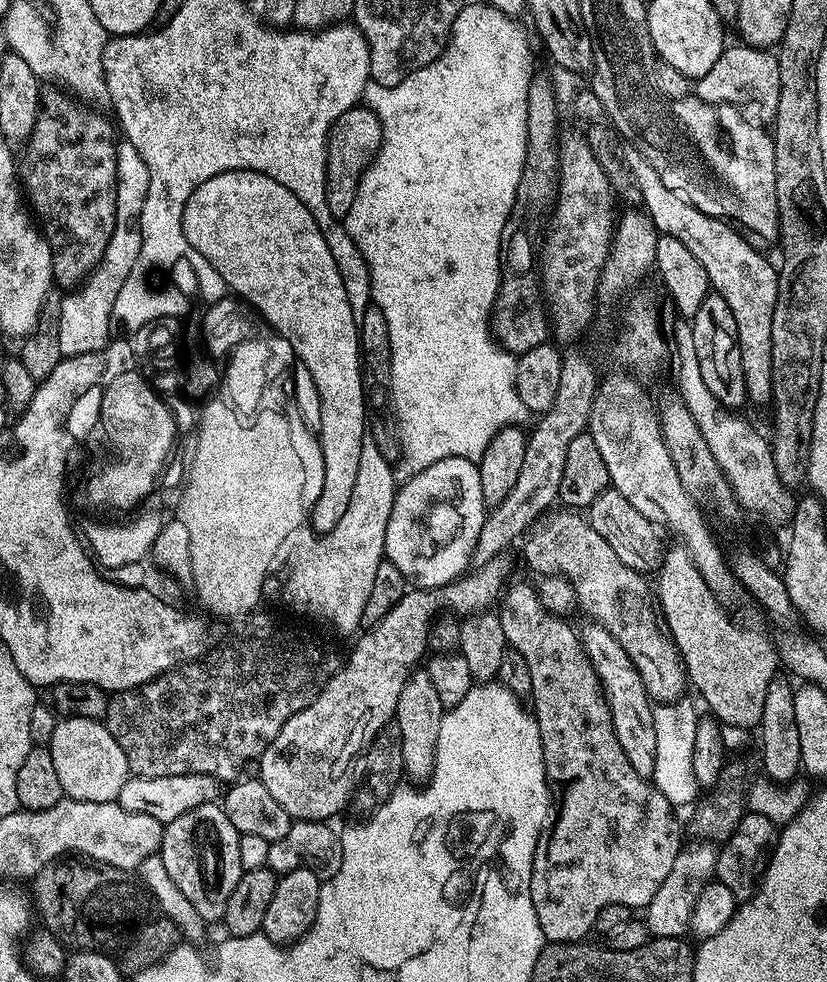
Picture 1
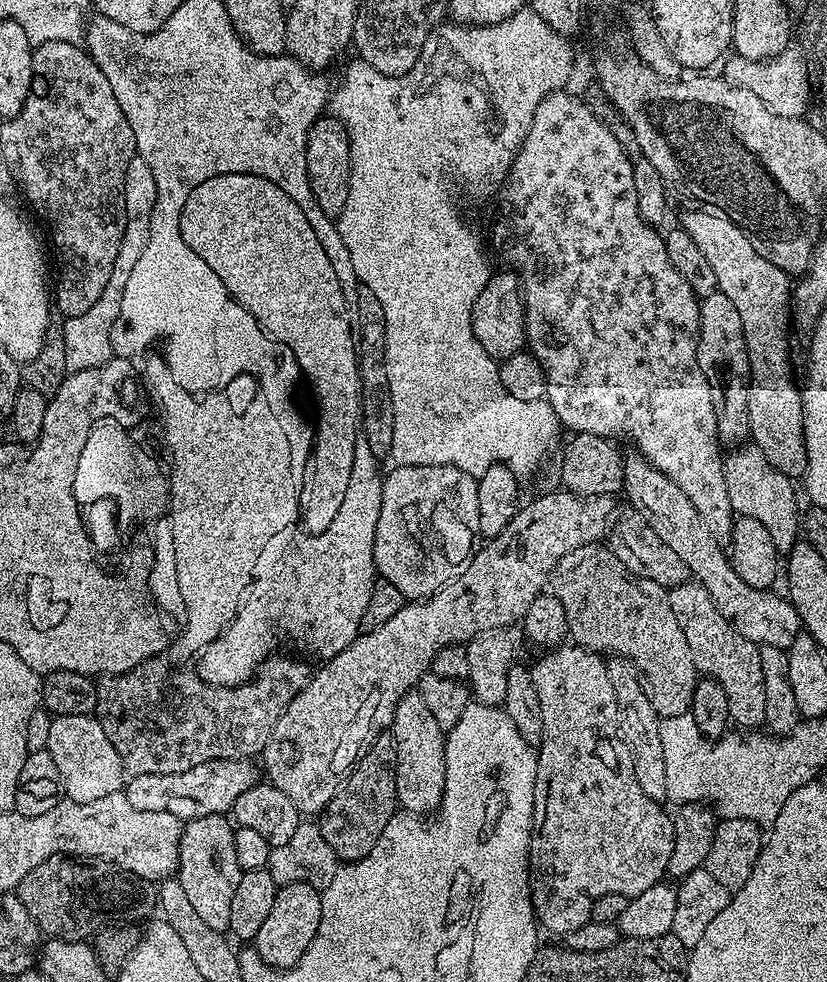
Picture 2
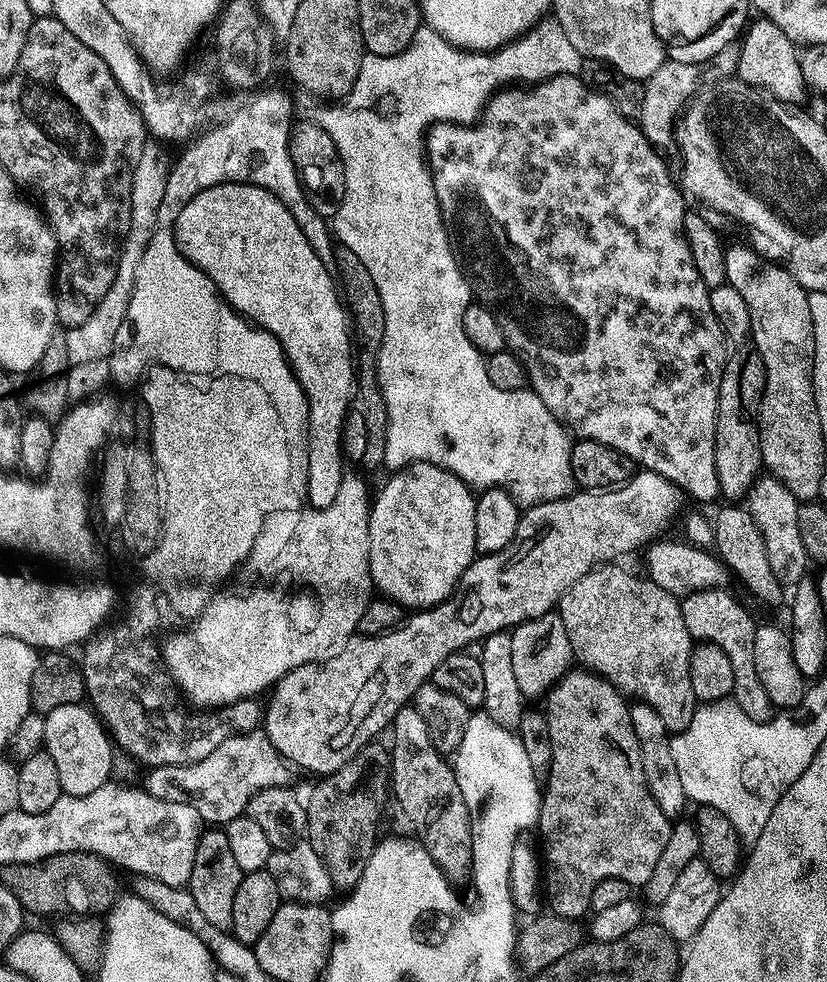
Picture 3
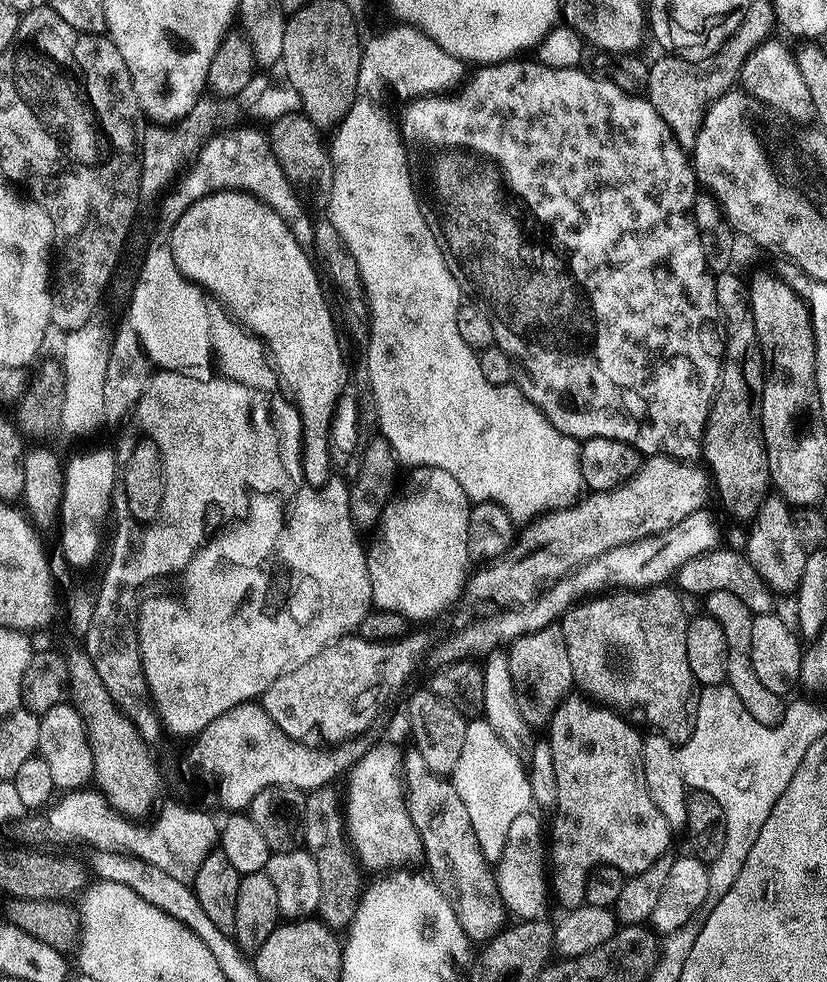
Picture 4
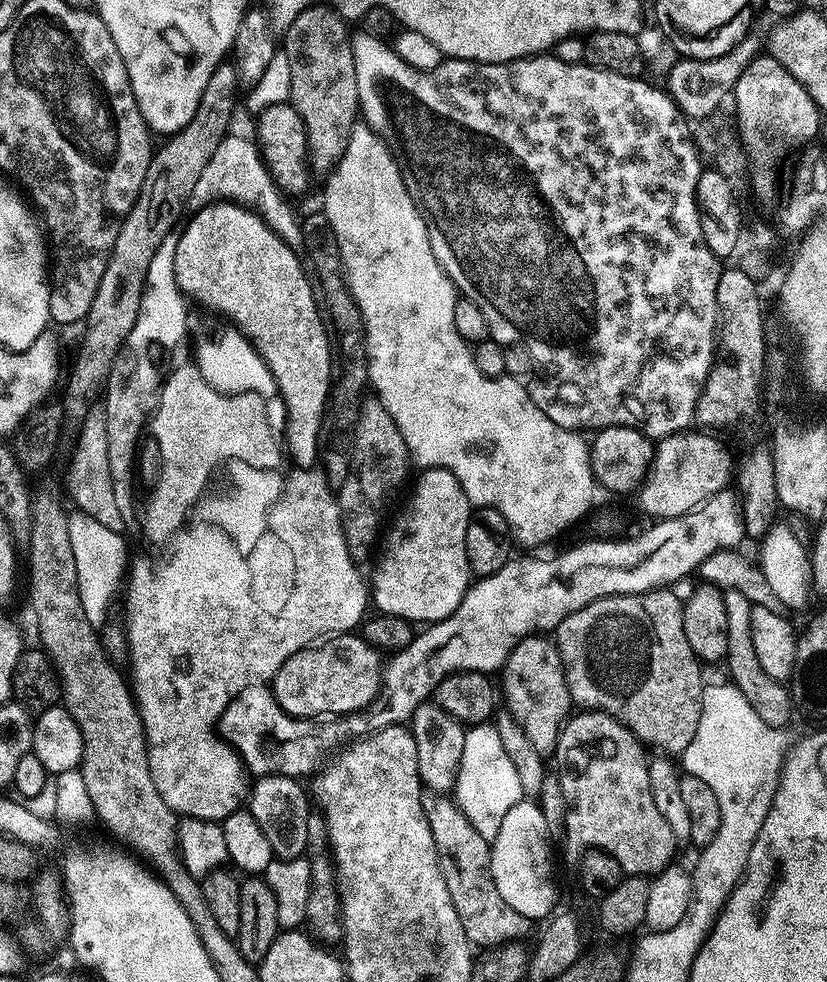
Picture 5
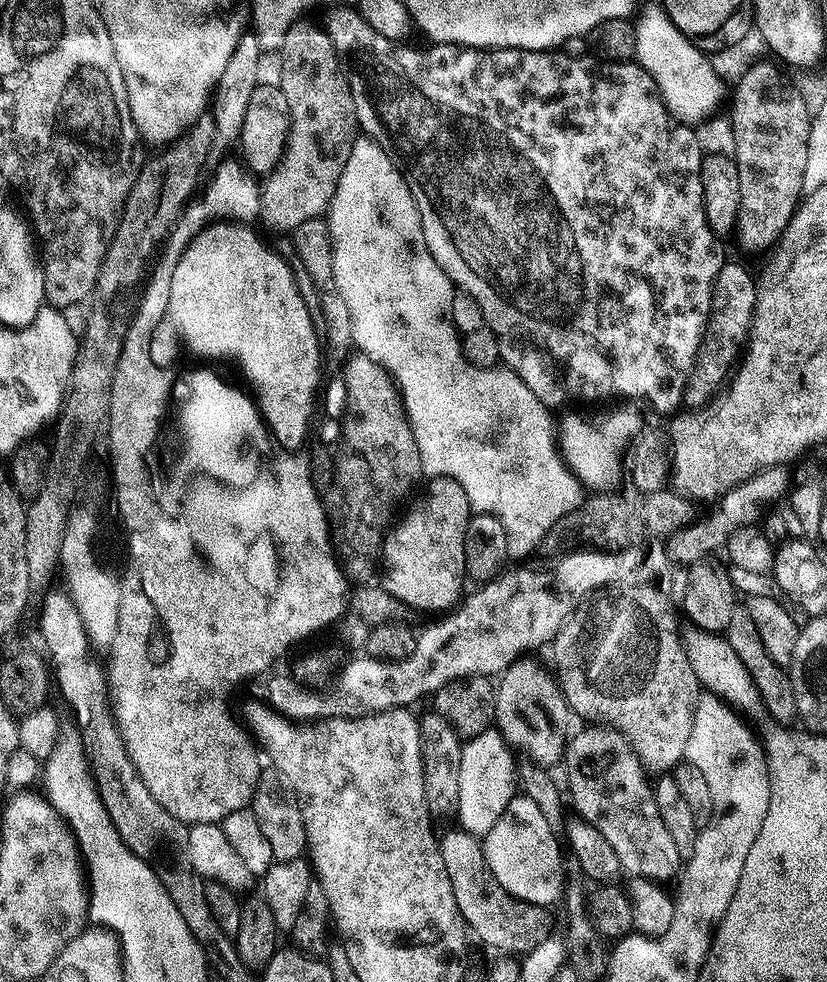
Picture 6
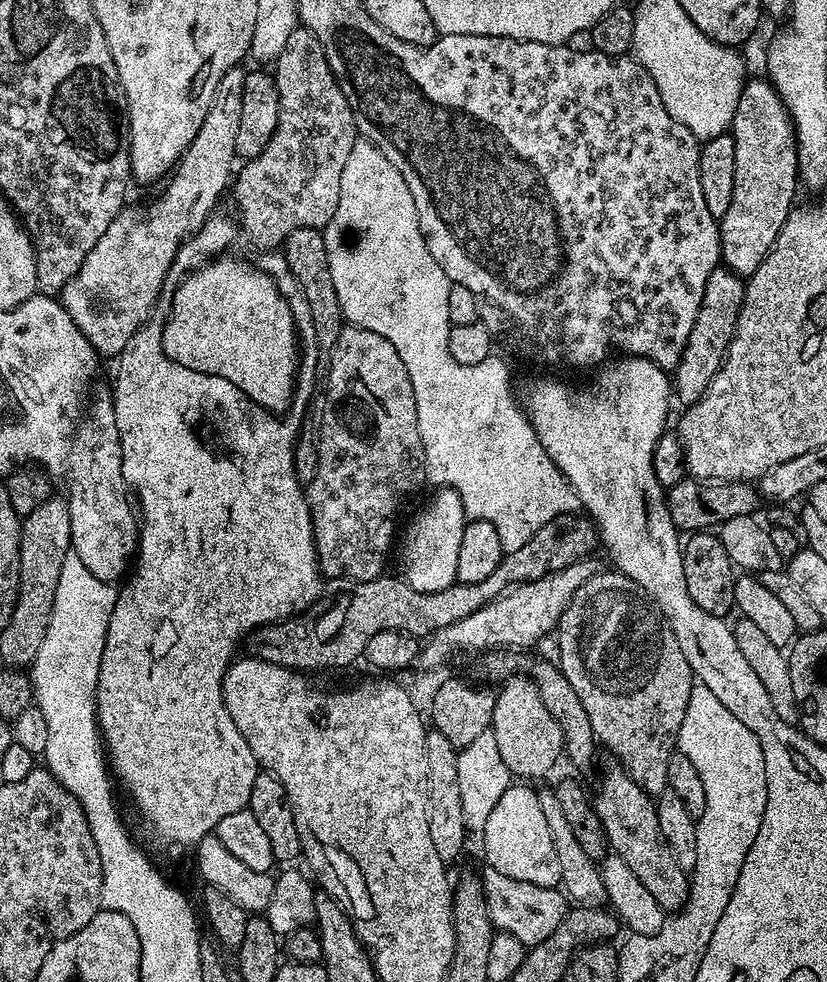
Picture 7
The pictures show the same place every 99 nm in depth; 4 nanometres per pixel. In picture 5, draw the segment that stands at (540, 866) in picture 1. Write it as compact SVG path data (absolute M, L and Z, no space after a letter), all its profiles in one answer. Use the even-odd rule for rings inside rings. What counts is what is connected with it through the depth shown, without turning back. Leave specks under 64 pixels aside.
M580 710L569 715L560 729L556 743L554 772L561 782L562 797L565 799L565 816L562 825L564 840L575 854L585 850L605 852L615 858L622 870L629 876L655 877L657 872L664 871L673 863L672 855L678 848L670 826L654 806L650 795L650 774L648 773L649 753L645 745L625 724L619 724L614 717L604 712Z

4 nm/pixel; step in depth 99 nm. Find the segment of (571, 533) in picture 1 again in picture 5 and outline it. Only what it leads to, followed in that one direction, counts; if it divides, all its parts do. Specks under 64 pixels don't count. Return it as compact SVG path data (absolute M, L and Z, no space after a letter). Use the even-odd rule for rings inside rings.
M655 588L653 592L598 598L594 602L590 602L590 606L582 606L582 610L574 610L574 614L570 614L570 618L562 618L562 622L554 630L554 639L566 674L568 698L573 705L580 704L576 706L584 710L604 712L608 716L614 717L619 724L625 724L645 745L653 744L661 753L682 754L686 750L686 746L690 746L690 738L694 738L694 730L698 730L700 699L706 680L705 677L700 677L701 661L697 660L694 650L690 650L690 642L686 642L684 606L681 597L676 597L672 592L675 591L668 588Z

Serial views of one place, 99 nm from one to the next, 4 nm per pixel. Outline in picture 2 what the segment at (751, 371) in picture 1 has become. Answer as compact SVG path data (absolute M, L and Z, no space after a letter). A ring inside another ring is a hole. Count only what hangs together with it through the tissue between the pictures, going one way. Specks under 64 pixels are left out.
M696 210L700 212L688 212L682 220L682 226L690 234L690 238L694 238L694 243L697 244L698 250L702 250L702 254L706 254L706 262L710 262L710 267L714 269L716 275L717 289L726 294L726 298L730 298L730 302L742 318L741 334L744 336L744 352L748 355L750 362L750 370L752 371L752 386L750 388L750 437L751 443L758 446L758 450L762 450L762 454L766 454L766 462L770 462L770 466L774 466L783 476L789 478L803 477L805 470L808 468L808 450L804 441L804 397L801 389L796 388L796 384L792 381L792 356L788 353L788 324L790 328L790 317L792 314L792 289L793 281L790 279L789 273L784 272L778 266L774 266L774 262L766 262L766 258L762 258L762 254L758 254L758 250L754 250L754 246L750 242L750 238L744 233L734 221L728 219L723 214L713 214L708 210Z

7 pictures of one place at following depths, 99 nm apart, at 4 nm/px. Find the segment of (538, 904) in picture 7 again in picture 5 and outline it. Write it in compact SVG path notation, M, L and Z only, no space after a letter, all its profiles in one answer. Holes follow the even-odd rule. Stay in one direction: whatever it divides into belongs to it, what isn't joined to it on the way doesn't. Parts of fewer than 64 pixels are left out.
M425 791L420 797L420 806L424 811L424 818L430 826L430 834L434 838L434 850L438 854L438 866L442 870L446 890L450 892L450 902L454 902L454 910L458 910L458 922L462 922L462 930L466 934L469 944L487 949L508 941L523 941L524 935L530 928L530 922L522 914L510 910L510 906L506 906L506 902L502 902L502 894L498 894L498 890L494 886L492 871L490 871L492 849L489 837L478 834L478 830L474 830L474 826L470 826L470 818L466 818L464 809L451 795Z

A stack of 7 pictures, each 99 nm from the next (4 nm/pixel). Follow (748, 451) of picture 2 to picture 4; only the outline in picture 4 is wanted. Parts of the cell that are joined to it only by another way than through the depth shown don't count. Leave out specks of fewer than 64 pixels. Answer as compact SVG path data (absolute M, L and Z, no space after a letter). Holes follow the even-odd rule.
M769 494L756 512L755 518L750 521L750 527L747 529L746 558L759 573L765 584L776 594L778 592L795 593L797 586L802 582L802 574L806 570L808 553L804 552L802 545L798 543L798 534L794 534L792 513L793 509L783 497L779 494Z

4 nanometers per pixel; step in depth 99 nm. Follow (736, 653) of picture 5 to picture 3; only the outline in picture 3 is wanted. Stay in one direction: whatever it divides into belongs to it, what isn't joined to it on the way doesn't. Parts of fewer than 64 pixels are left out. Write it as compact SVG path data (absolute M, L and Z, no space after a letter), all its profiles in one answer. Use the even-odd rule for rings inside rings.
M720 586L702 589L680 600L682 622L686 622L686 630L693 641L713 644L730 658L730 666L734 669L734 690L731 699L754 722L767 724L774 715L770 698L766 698L766 689L758 682L758 669L754 667L754 634L758 627L757 621L752 621L747 610L728 592L723 592Z

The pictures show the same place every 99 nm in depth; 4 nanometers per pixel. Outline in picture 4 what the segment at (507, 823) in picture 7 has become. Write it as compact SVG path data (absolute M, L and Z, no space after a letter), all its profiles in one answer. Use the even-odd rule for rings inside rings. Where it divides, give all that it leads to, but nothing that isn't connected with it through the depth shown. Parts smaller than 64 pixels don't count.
M535 811L523 812L514 818L509 833L506 834L506 846L500 859L494 866L496 889L500 892L500 900L505 909L512 912L517 921L542 920L549 914L550 880L546 875L546 828L540 825Z

